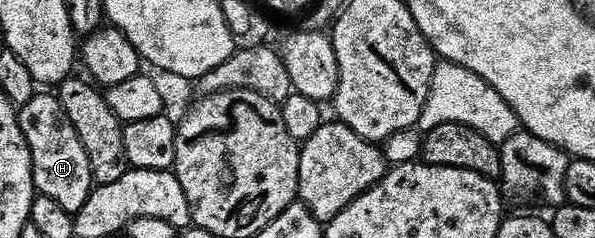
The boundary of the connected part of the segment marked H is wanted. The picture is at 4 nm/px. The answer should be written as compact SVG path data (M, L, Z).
M50 91L35 92L34 97L18 109L18 122L30 148L35 190L48 195L48 199L56 199L56 203L60 203L64 211L71 215L77 214L84 207L94 180L90 174L84 143L80 143L80 135L76 135L57 96Z

